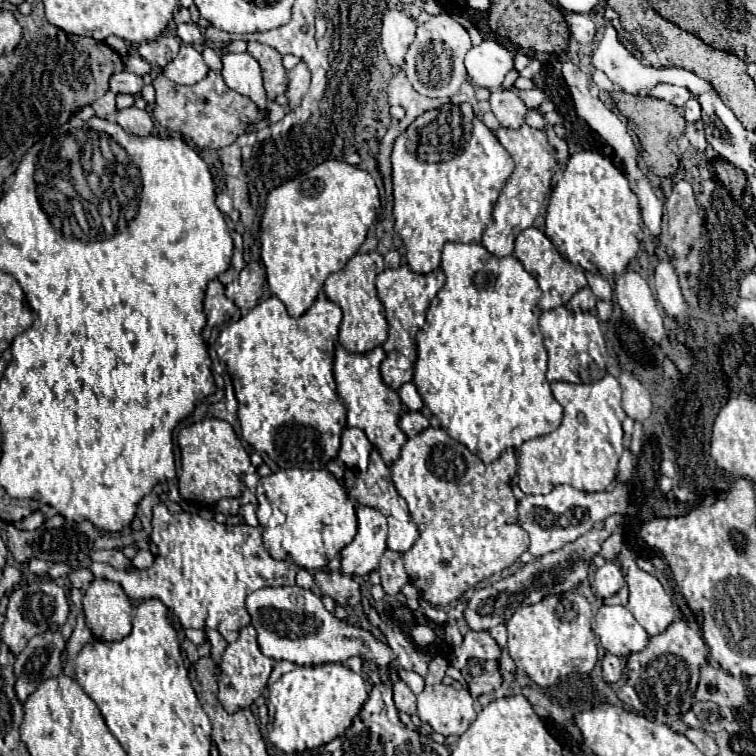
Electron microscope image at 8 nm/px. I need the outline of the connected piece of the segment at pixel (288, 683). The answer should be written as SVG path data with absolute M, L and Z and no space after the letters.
M341 663L295 667L269 687L269 741L285 753L321 747L351 727L365 701L367 683Z

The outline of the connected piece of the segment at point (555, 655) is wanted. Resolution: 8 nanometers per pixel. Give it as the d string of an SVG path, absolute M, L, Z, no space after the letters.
M575 591L547 595L535 605L519 607L505 623L509 635L509 655L517 669L525 671L537 685L549 687L559 677L571 673L591 673L597 663L597 641L591 631L591 605Z

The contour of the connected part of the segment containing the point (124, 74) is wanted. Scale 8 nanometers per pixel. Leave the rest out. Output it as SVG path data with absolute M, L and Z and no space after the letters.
M121 71L121 73L115 73L111 79L109 79L109 85L111 85L111 91L117 95L117 93L129 93L129 95L139 95L141 89L143 89L143 79L135 73L129 73L129 71Z

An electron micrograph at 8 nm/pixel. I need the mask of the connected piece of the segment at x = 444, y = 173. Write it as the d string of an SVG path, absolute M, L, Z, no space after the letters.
M441 105L417 117L405 133L401 133L391 153L392 184L395 207L395 231L405 245L407 263L415 273L429 273L439 267L441 249L447 241L471 243L481 241L481 235L491 221L493 205L513 171L513 159L497 141L495 133L475 117L469 107L469 117L463 117L461 105Z

